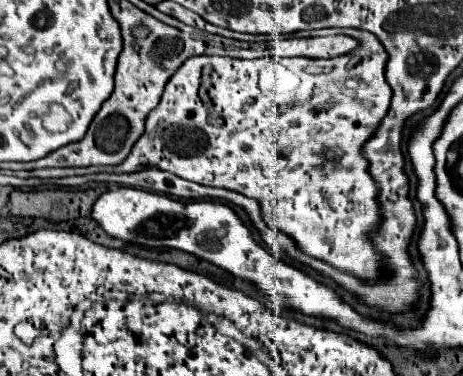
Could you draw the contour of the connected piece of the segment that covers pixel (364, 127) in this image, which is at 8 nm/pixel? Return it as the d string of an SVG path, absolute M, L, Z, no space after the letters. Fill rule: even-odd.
M344 29L344 33L348 33L350 37L356 37L360 41L360 49L354 49L348 55L340 55L340 57L330 57L330 59L280 59L280 57L264 57L264 59L230 59L230 57L216 57L216 55L198 55L198 57L188 57L178 69L176 73L170 77L170 81L164 87L164 93L160 97L160 105L152 109L152 113L146 115L146 129L142 133L142 137L136 141L136 145L132 147L132 153L124 159L124 163L116 165L116 167L84 167L84 169L50 169L50 173L40 173L40 177L70 177L70 175L86 175L86 173L134 173L140 169L150 169L156 167L160 171L168 171L174 173L178 177L184 177L188 181L200 183L200 185L208 185L208 187L224 187L236 193L242 193L246 197L252 197L254 201L258 201L260 211L264 221L280 235L288 235L296 247L314 257L320 259L328 265L332 265L334 269L342 271L342 273L350 273L370 285L390 277L390 271L384 267L384 257L382 253L376 249L374 245L374 231L378 229L380 221L382 221L382 213L380 213L380 201L378 201L378 187L374 177L368 173L368 161L362 157L362 145L376 133L376 129L380 127L384 115L388 113L390 107L390 99L392 99L392 89L386 83L384 77L384 69L386 69L386 61L388 61L388 53L384 49L384 45L378 41L378 37L370 31L364 29ZM210 65L212 67L212 75L210 75L210 83L212 87L208 89L208 103L212 105L210 109L206 107L206 103L202 101L202 97L198 95L198 87L200 87L200 77L202 77L202 67ZM332 149L336 149L338 157L344 157L344 167L334 167L340 165L340 161L336 161L338 157L332 157L328 153L332 153Z

